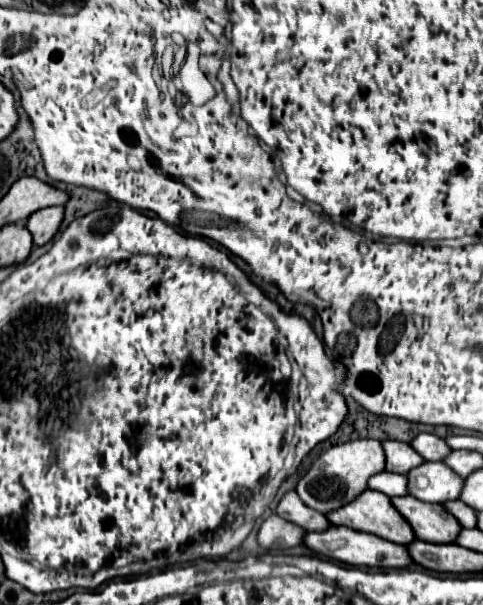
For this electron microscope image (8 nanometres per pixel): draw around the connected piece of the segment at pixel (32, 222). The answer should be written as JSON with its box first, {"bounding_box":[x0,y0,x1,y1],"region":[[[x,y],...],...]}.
{"bounding_box":[26,207,64,245],"region":[[[46,207],[28,217],[26,227],[34,237],[34,245],[46,245],[58,231],[64,219],[64,207]]]}

